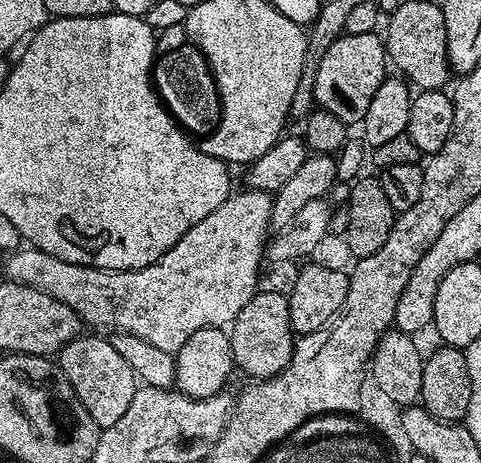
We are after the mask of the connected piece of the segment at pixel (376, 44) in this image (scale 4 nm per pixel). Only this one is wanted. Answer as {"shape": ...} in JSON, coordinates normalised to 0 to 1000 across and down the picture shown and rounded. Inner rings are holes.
{"shape":[[[790,71],[711,73],[659,134],[653,222],[665,235],[688,242],[688,251],[705,251],[705,259],[719,268],[757,266],[763,233],[771,233],[771,207],[788,199],[788,181],[805,166],[800,143],[805,119]]]}

